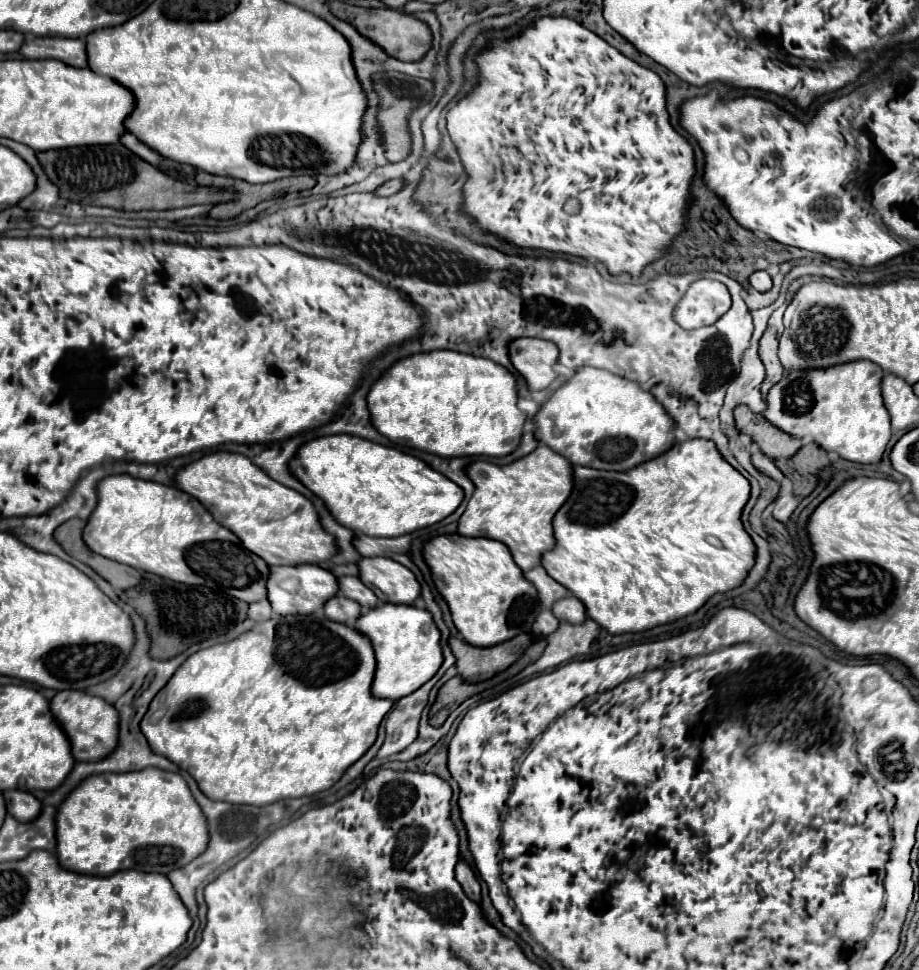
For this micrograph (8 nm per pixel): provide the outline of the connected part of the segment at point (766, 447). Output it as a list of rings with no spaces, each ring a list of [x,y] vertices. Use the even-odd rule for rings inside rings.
[[[741,404],[735,408],[735,422],[737,430],[749,434],[759,444],[761,452],[767,454],[771,460],[789,460],[801,448],[799,438],[771,426],[763,414],[751,412],[749,406]]]

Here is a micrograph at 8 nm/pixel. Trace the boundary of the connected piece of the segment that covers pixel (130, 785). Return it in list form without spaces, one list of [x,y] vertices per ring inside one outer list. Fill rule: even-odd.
[[[145,768],[125,774],[95,774],[85,780],[61,802],[55,814],[57,860],[63,868],[95,876],[109,876],[119,870],[141,870],[169,874],[181,868],[205,848],[209,832],[205,832],[205,816],[193,800],[183,776],[159,768]]]

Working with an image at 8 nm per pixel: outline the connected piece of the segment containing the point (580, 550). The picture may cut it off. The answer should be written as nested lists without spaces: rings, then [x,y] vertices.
[[[685,440],[685,442],[675,442],[669,452],[659,454],[657,458],[639,464],[637,468],[631,468],[627,472],[605,472],[605,470],[595,470],[595,468],[585,468],[585,466],[573,466],[573,490],[565,504],[557,510],[553,516],[553,536],[555,536],[555,546],[549,552],[541,554],[541,566],[545,572],[565,586],[575,598],[579,598],[585,606],[585,612],[591,620],[595,620],[601,628],[605,628],[609,634],[625,634],[625,632],[641,632],[649,630],[653,626],[683,618],[687,614],[693,614],[697,608],[701,608],[709,596],[715,592],[727,592],[743,582],[747,572],[755,564],[755,546],[749,538],[749,534],[743,530],[743,524],[739,520],[741,510],[749,498],[749,482],[731,466],[727,464],[715,444],[711,440]]]

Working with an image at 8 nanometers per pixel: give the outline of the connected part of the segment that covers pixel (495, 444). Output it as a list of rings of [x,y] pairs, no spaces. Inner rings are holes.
[[[453,350],[419,352],[397,360],[369,388],[367,408],[377,432],[387,436],[391,442],[419,448],[441,458],[505,456],[519,446],[521,428],[527,420],[527,416],[517,408],[517,386],[511,372],[491,360]]]

